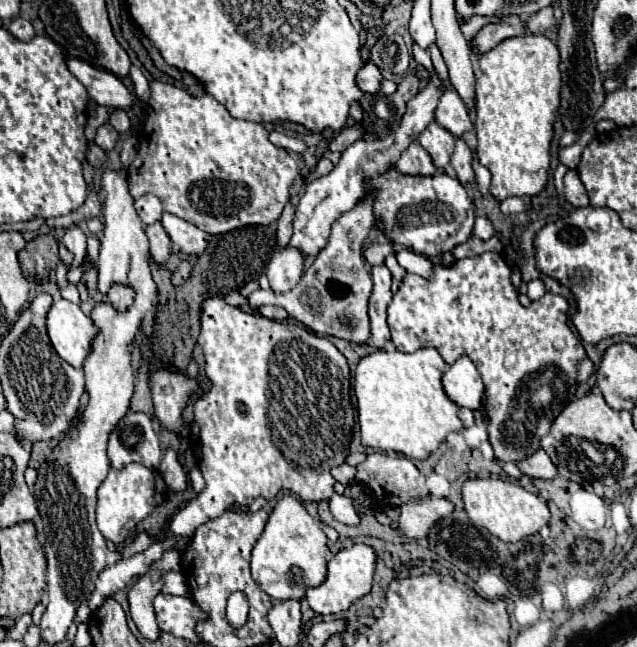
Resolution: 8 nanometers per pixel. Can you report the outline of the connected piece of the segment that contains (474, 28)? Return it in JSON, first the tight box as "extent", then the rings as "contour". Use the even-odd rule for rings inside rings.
{"extent":[460,15,498,45],"contour":[[[474,15],[468,23],[462,23],[462,27],[460,27],[460,29],[462,29],[462,35],[466,37],[468,45],[470,45],[470,43],[472,43],[472,39],[476,37],[476,33],[478,33],[486,23],[490,23],[490,21],[494,23],[494,21],[498,21],[498,19],[496,19],[496,17],[480,17],[480,15]]]}

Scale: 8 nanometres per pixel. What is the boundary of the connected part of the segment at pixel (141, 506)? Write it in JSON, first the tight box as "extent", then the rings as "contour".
{"extent":[96,463,168,545],"contour":[[[130,463],[124,469],[110,469],[106,481],[98,489],[98,507],[96,507],[96,521],[104,539],[112,541],[114,545],[124,543],[136,525],[166,499],[166,493],[168,487],[160,471],[150,471],[138,463]]]}

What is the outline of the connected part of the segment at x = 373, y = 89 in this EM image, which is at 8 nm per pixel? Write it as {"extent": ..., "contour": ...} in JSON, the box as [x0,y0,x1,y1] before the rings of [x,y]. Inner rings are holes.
{"extent":[356,61,382,93],"contour":[[[368,61],[360,71],[358,71],[358,77],[356,77],[356,83],[358,83],[358,87],[362,89],[362,91],[366,91],[366,93],[378,93],[380,91],[380,85],[382,85],[382,73],[380,73],[380,69],[372,63],[372,61]]]}

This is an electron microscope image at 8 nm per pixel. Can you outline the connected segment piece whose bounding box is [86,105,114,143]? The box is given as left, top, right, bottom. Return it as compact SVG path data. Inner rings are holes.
M100 105L100 107L96 109L96 113L94 113L92 117L88 117L88 123L86 123L86 139L88 139L88 143L94 141L96 129L98 129L102 123L108 121L108 117L110 117L112 111L114 111L114 109L106 109L104 105Z

